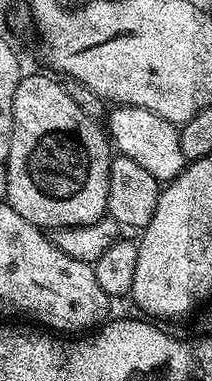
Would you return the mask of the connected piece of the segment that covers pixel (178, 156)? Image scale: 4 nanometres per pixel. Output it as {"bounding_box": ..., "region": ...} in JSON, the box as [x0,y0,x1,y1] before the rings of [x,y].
{"bounding_box":[107,104,186,182],"region":[[[130,104],[113,106],[107,112],[107,135],[112,147],[120,155],[131,158],[151,174],[158,182],[174,180],[185,169],[186,160],[183,150],[179,150],[178,125],[167,122],[167,118],[159,118],[159,114],[151,114],[151,110],[136,108]]]}

